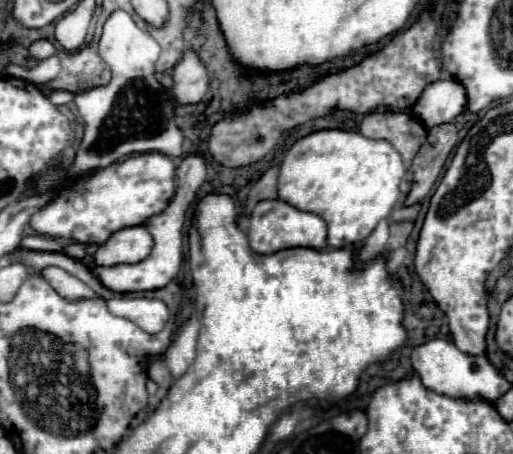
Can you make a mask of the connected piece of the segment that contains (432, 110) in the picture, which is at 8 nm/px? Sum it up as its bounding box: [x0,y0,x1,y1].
[412,79,466,129]

